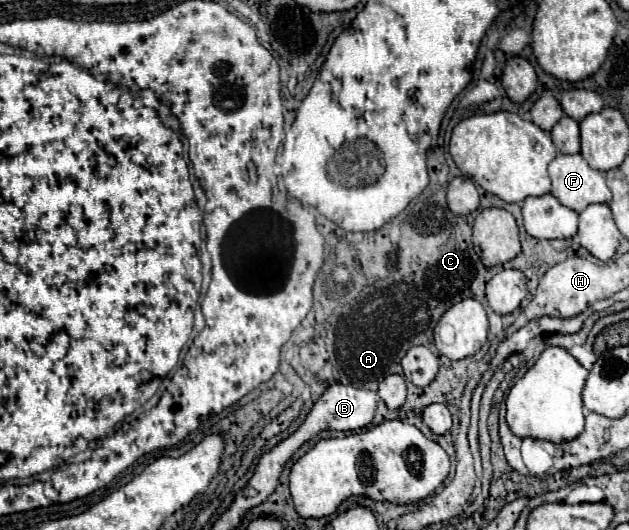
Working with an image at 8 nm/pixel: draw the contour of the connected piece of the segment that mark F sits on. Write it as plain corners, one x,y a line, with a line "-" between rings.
558,155
550,167
552,195
568,209
580,213
592,203
610,203
606,173
592,169
582,155

